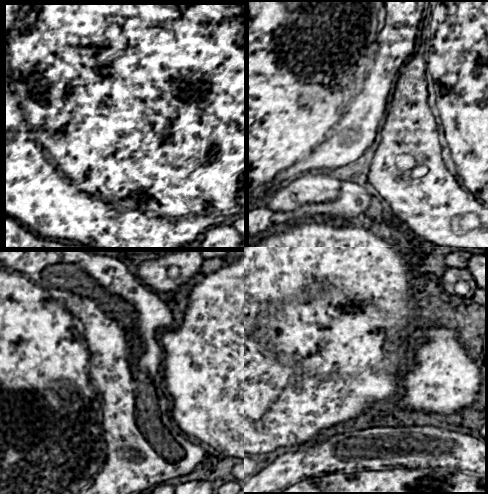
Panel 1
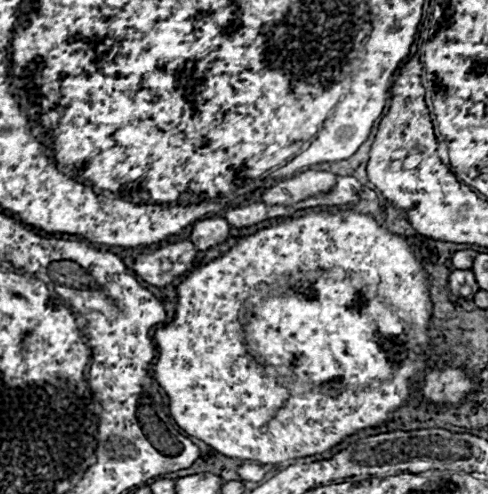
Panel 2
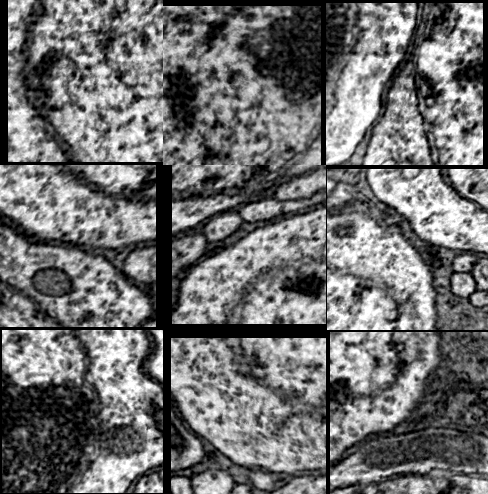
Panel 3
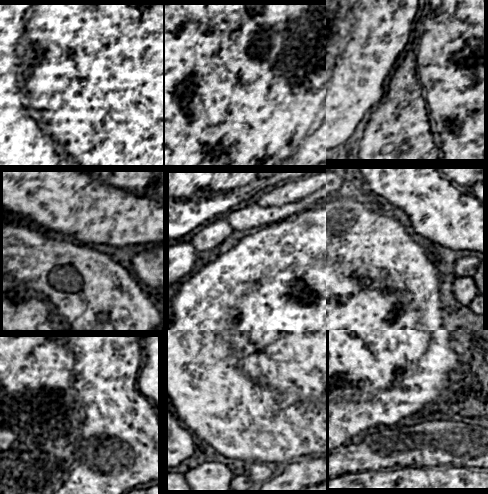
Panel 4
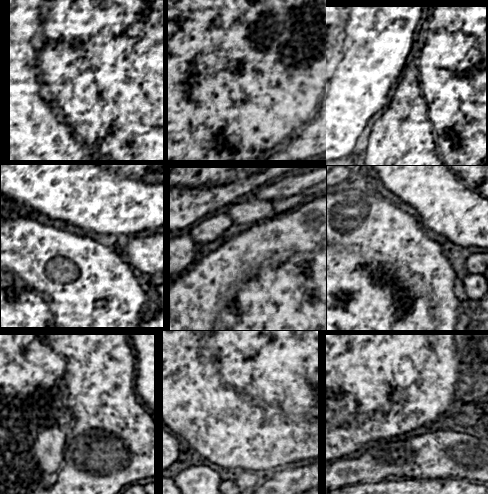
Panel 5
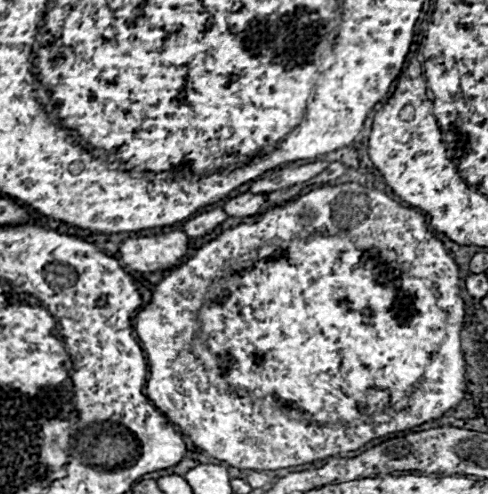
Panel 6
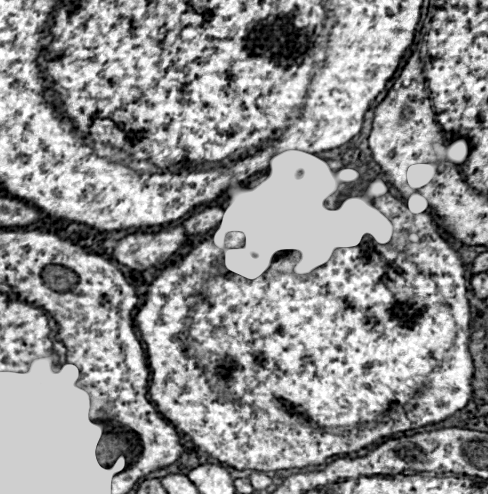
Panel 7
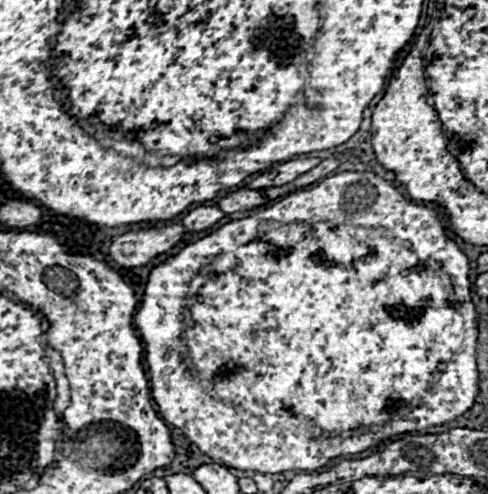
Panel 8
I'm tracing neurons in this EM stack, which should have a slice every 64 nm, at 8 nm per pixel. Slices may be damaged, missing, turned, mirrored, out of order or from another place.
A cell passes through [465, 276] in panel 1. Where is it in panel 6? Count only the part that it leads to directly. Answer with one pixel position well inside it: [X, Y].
[478, 285]

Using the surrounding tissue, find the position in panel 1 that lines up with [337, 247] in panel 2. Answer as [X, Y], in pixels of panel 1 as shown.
[331, 248]

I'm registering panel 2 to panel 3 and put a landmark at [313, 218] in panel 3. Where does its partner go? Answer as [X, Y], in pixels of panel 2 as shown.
[300, 219]

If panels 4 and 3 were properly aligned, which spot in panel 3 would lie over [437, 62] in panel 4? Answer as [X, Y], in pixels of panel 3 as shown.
[436, 72]

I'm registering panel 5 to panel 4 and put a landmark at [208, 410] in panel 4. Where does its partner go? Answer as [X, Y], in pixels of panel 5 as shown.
[195, 416]

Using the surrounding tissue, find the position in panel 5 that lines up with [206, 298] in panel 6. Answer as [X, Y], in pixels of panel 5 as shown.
[213, 301]

